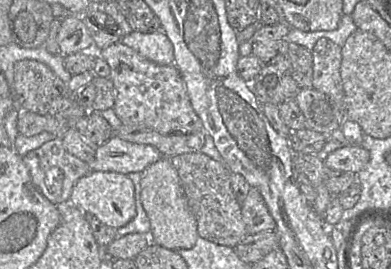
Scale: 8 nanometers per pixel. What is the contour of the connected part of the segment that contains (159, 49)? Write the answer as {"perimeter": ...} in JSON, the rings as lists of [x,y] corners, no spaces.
{"perimeter":[[[134,30],[123,36],[121,42],[156,64],[173,65],[175,62],[173,45],[162,30],[152,33]]]}

